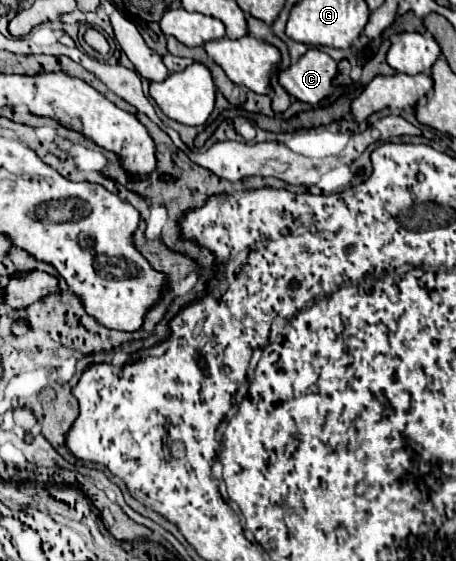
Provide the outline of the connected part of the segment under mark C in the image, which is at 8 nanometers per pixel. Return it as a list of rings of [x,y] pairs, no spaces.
[[[310,48],[296,64],[280,72],[278,82],[284,90],[306,104],[318,104],[330,96],[336,86],[332,84],[338,76],[338,62],[332,60],[326,52]]]

